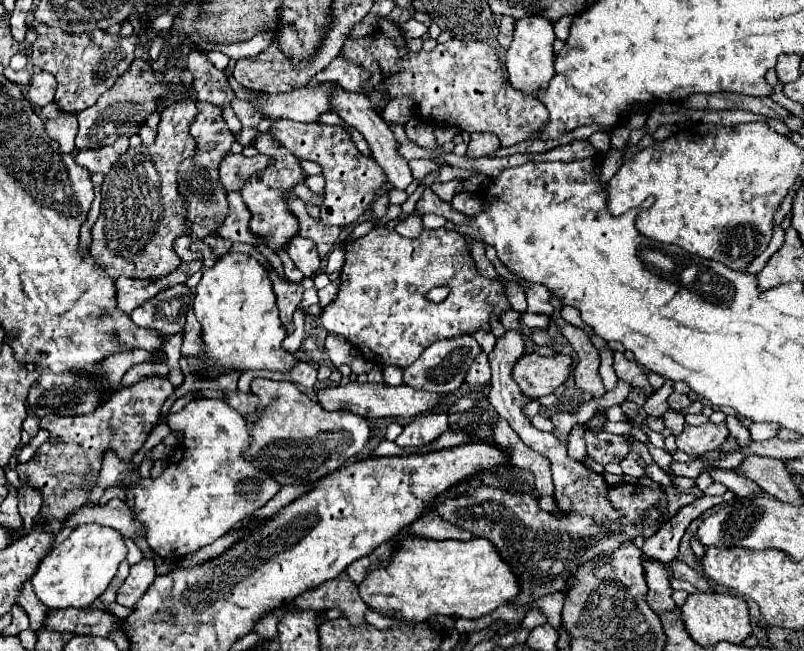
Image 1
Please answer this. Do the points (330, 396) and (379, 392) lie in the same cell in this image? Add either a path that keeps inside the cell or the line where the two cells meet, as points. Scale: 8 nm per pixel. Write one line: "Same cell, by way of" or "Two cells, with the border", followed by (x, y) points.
Same cell, by way of (355, 392)

